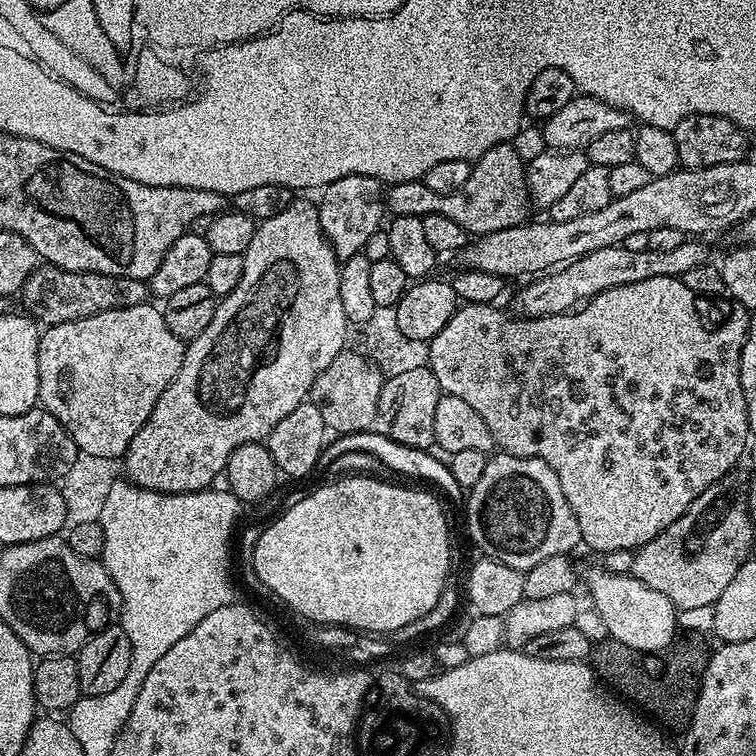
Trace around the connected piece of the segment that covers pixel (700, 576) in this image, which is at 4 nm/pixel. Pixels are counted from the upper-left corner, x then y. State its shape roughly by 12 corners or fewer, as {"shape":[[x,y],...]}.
{"shape":[[714,482],[630,574],[712,606],[749,559],[748,485]]}

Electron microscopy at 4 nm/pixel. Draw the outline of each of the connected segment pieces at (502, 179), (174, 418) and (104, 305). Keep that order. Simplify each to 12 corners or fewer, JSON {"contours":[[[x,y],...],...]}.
{"contours":[[[511,143],[472,165],[466,186],[434,194],[391,185],[392,216],[442,214],[473,237],[529,219],[525,161]],[[313,201],[242,282],[124,451],[202,492],[309,399],[350,325]],[[41,263],[18,293],[44,326],[147,304],[145,281]]]}

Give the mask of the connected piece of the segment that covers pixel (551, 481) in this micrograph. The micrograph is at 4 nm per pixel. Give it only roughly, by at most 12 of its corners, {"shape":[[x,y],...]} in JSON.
{"shape":[[488,459],[468,536],[525,573],[581,547],[558,474]]}

